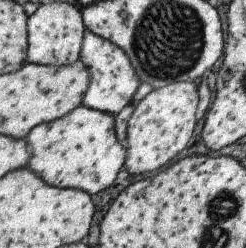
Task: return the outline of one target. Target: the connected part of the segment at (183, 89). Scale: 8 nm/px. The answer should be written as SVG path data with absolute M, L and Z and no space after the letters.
M175 82L155 88L145 99L135 103L125 143L127 157L124 168L131 175L153 173L169 165L189 145L195 124L203 111L198 93L199 87L195 82Z

